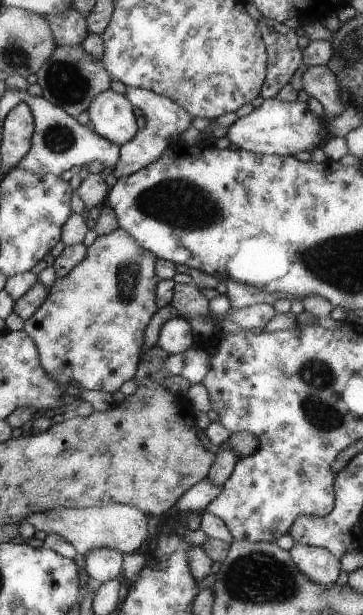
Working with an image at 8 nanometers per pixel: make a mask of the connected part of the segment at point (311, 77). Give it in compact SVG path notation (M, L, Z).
M309 66L302 72L302 90L310 97L314 97L323 107L325 118L335 117L347 103L342 104L340 98L341 89L338 86L336 75L326 66Z

